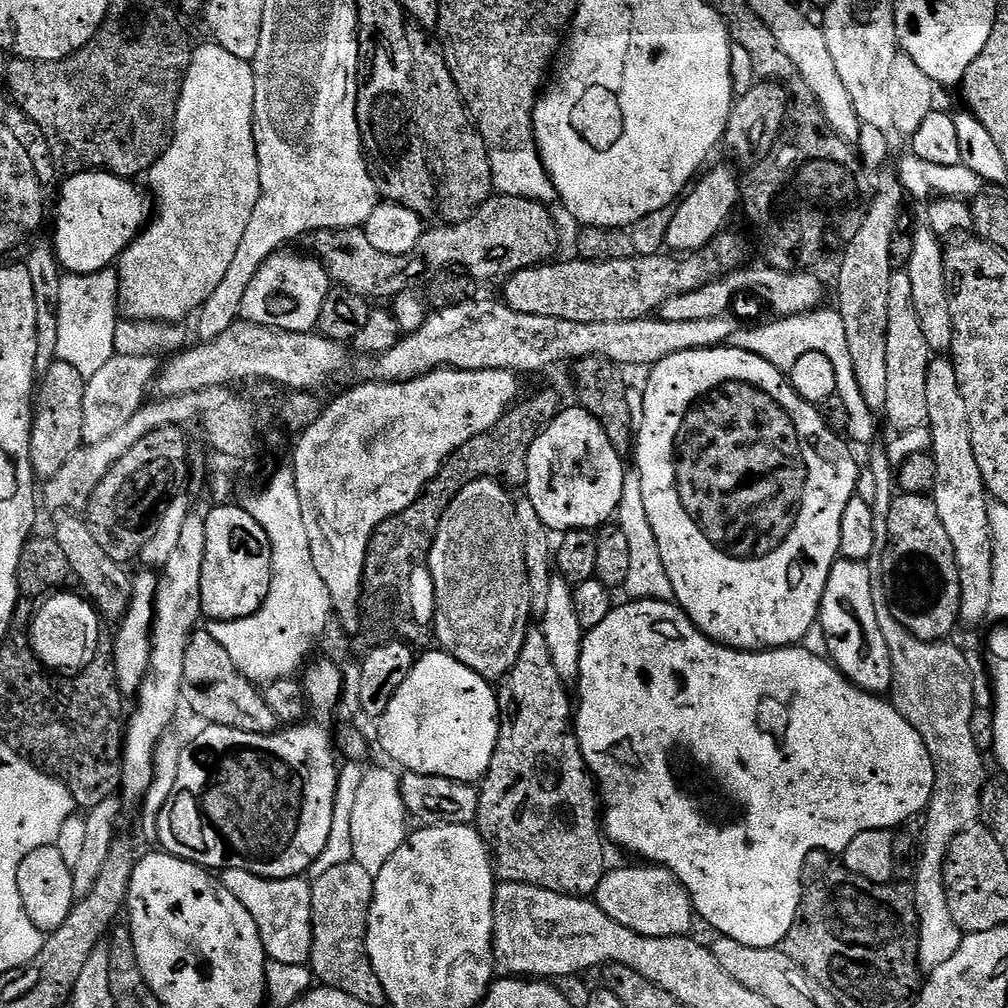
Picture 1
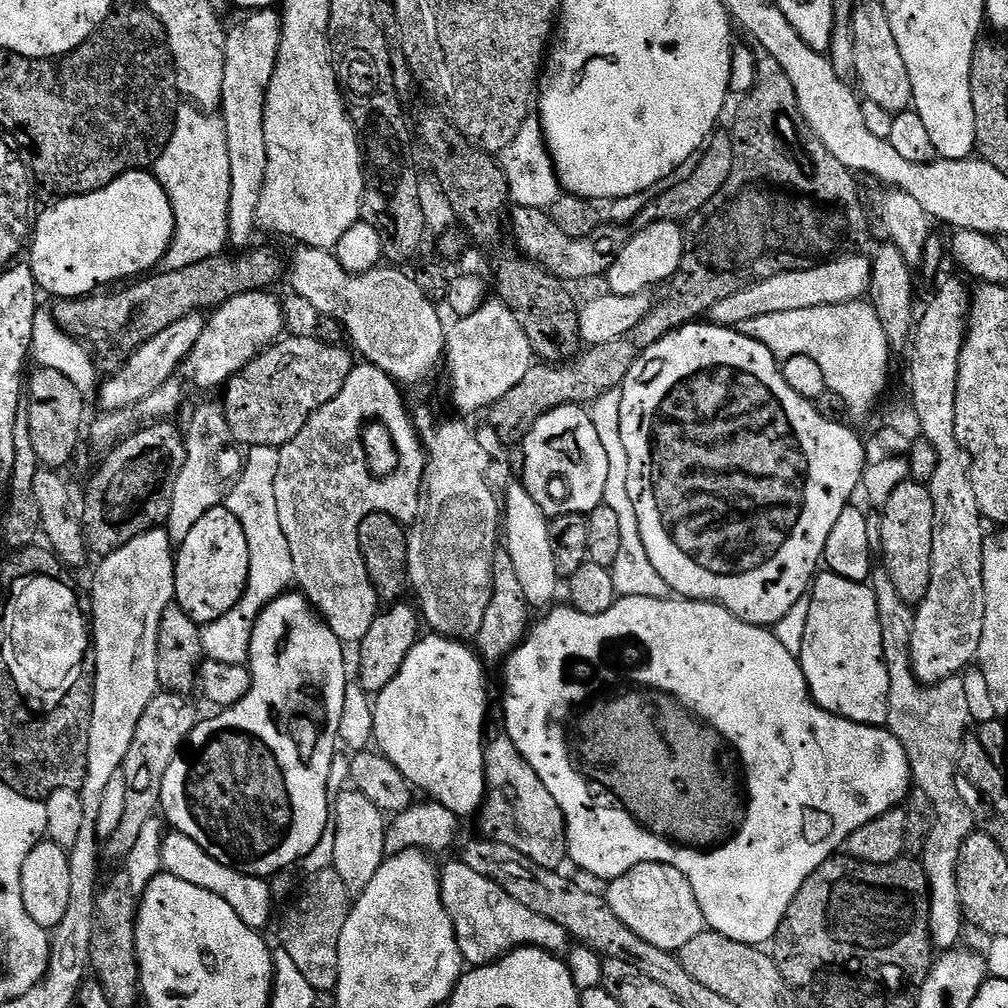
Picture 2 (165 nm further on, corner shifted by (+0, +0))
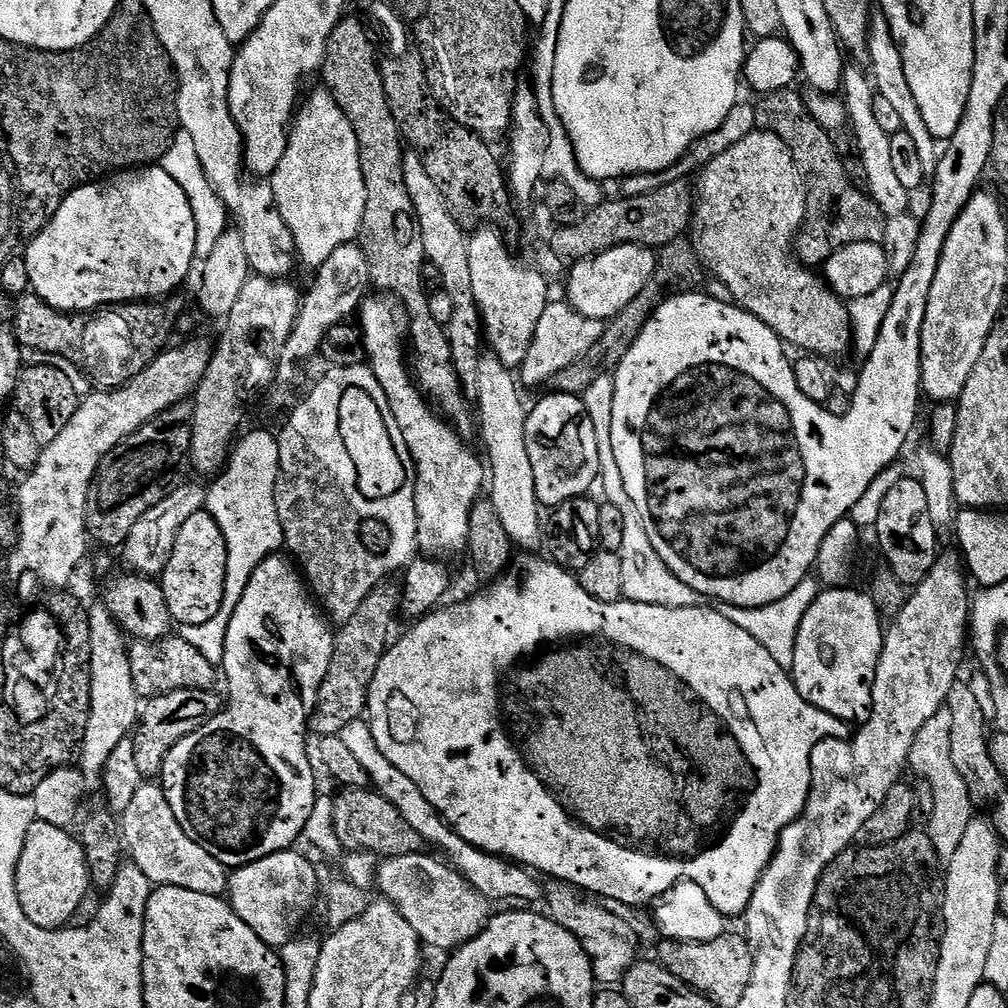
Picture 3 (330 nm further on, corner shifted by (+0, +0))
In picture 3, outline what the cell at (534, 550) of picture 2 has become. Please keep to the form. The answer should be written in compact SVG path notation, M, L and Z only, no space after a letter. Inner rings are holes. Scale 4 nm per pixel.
M481 355L474 408L478 413L478 436L480 432L480 440L488 451L486 464L490 469L490 488L492 484L490 499L513 545L517 549L539 549L542 544L542 505L536 498L534 472L530 470L530 456L526 454L526 404L524 408L519 391L513 369L505 367L494 355Z

